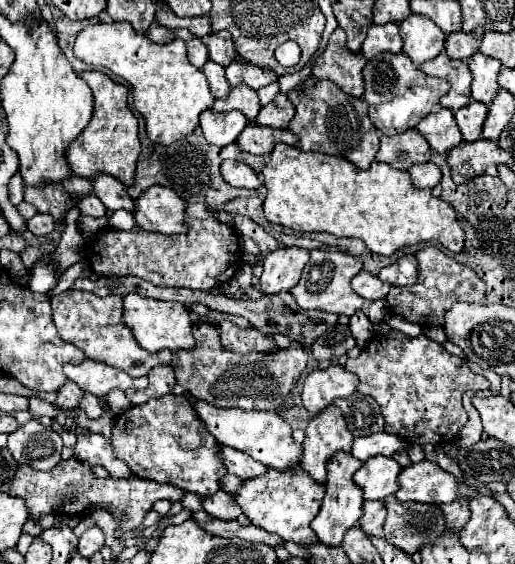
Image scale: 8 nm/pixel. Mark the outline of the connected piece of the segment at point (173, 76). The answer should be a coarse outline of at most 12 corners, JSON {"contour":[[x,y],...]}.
{"contour":[[128,21],[86,25],[74,55],[128,81],[154,143],[198,127],[182,39]]}

